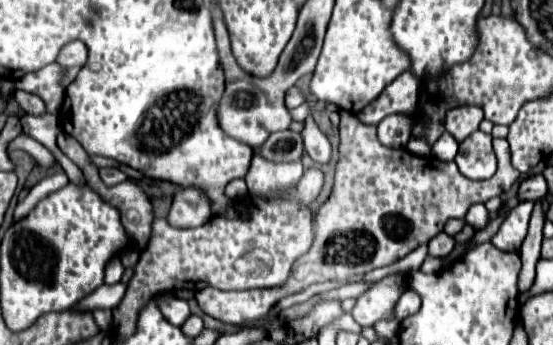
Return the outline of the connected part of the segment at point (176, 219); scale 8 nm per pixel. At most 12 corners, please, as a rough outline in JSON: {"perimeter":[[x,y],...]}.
{"perimeter":[[195,186],[175,192],[167,220],[195,228],[211,216],[211,198]]}

